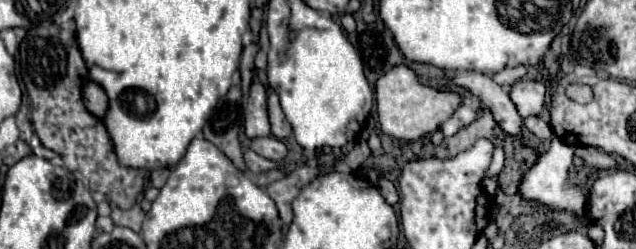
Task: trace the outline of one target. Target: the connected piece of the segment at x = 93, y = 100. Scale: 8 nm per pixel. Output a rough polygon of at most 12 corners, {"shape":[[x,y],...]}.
{"shape":[[88,81],[82,99],[102,119],[108,109],[104,89]]}

